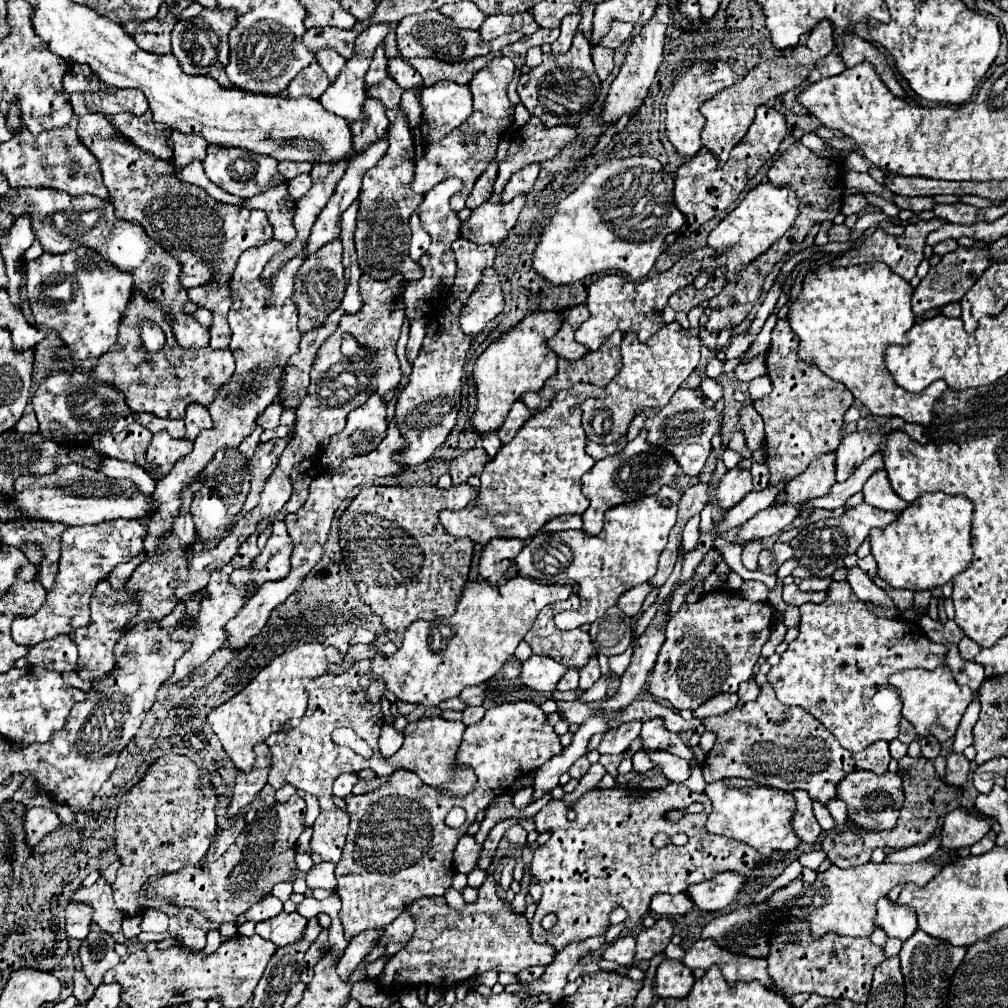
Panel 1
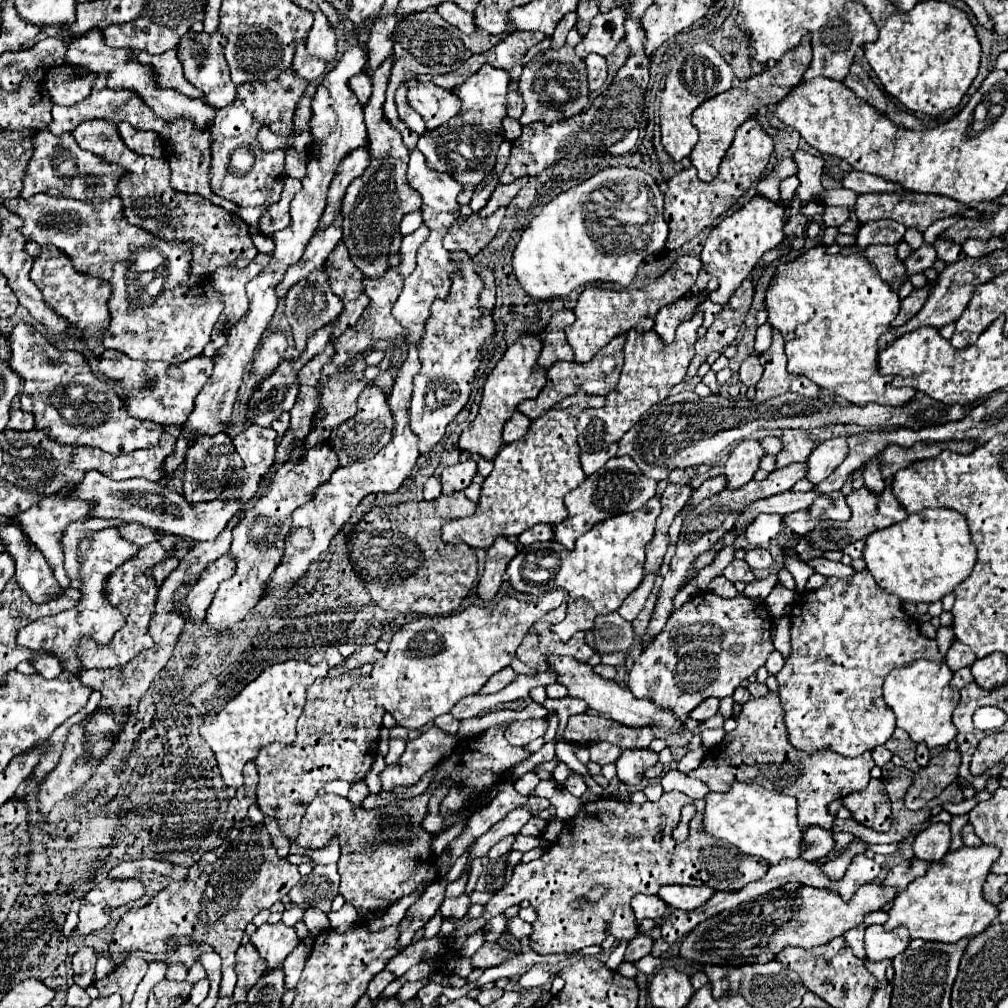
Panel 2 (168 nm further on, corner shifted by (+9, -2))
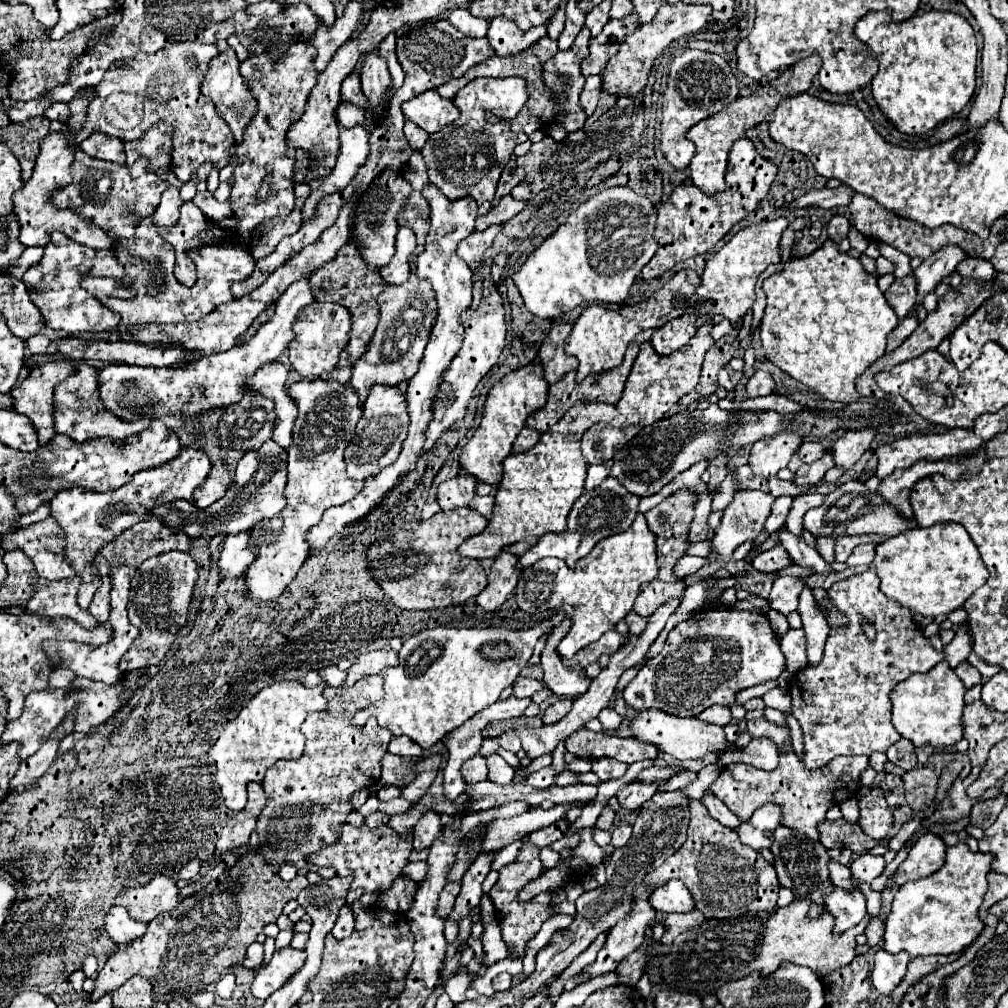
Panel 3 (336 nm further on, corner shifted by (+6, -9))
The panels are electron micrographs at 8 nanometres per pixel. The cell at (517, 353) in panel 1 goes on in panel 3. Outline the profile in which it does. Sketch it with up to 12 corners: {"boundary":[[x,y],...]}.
{"boundary":[[536,361],[488,393],[460,465],[496,485],[548,383]]}

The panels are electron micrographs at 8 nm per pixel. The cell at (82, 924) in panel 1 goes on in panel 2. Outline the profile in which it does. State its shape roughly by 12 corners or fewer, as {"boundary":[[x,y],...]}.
{"boundary":[[83,904],[77,934],[87,936],[111,922],[105,904]]}

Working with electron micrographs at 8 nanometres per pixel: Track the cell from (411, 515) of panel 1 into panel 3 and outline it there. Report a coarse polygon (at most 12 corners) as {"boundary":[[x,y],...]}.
{"boundary":[[460,507],[374,541],[392,605],[434,611],[486,587],[458,545],[488,525]]}

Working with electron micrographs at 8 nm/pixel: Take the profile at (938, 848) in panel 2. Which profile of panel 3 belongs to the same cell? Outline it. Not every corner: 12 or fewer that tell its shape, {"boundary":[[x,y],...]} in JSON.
{"boundary":[[922,835],[898,867],[894,881],[904,885],[944,865],[946,843]]}

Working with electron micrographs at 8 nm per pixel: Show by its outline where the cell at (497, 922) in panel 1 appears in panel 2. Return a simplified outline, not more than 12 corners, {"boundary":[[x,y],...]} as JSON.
{"boundary":[[485,942],[473,954],[475,968],[491,968],[509,958],[513,952],[499,942]]}

